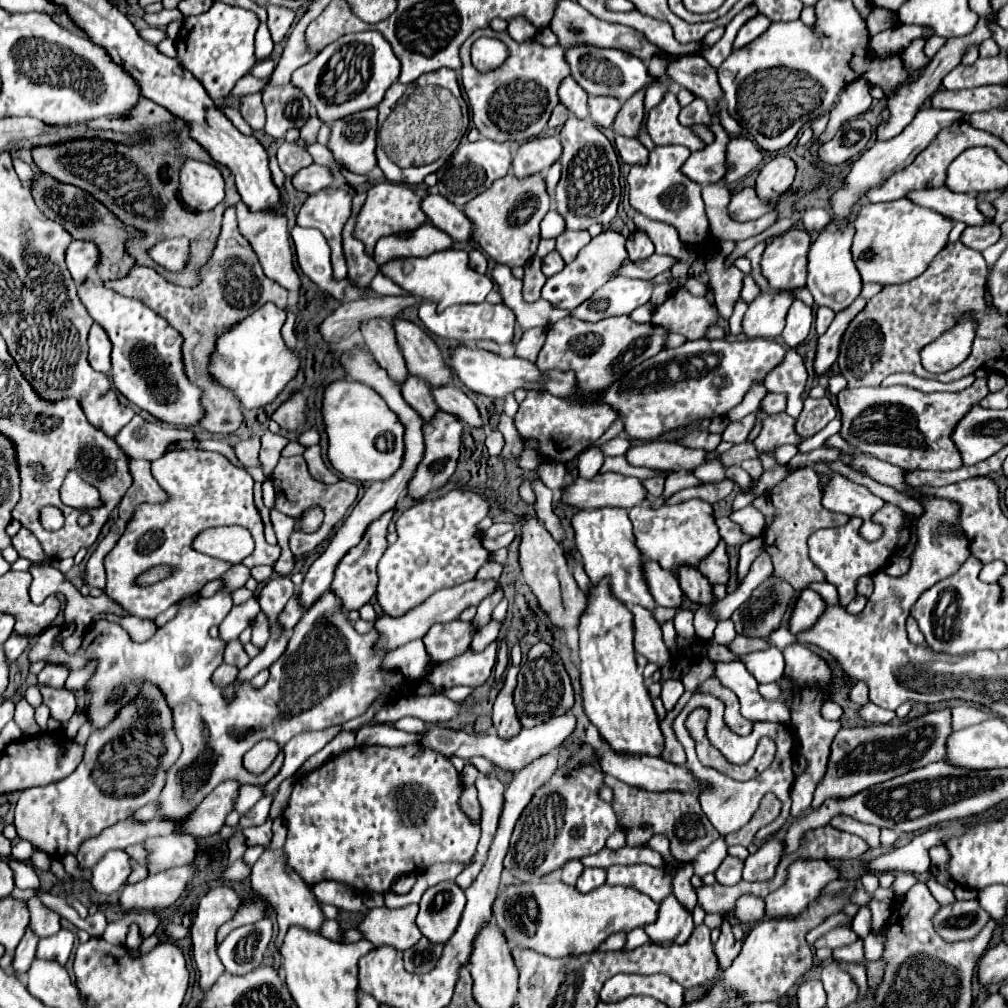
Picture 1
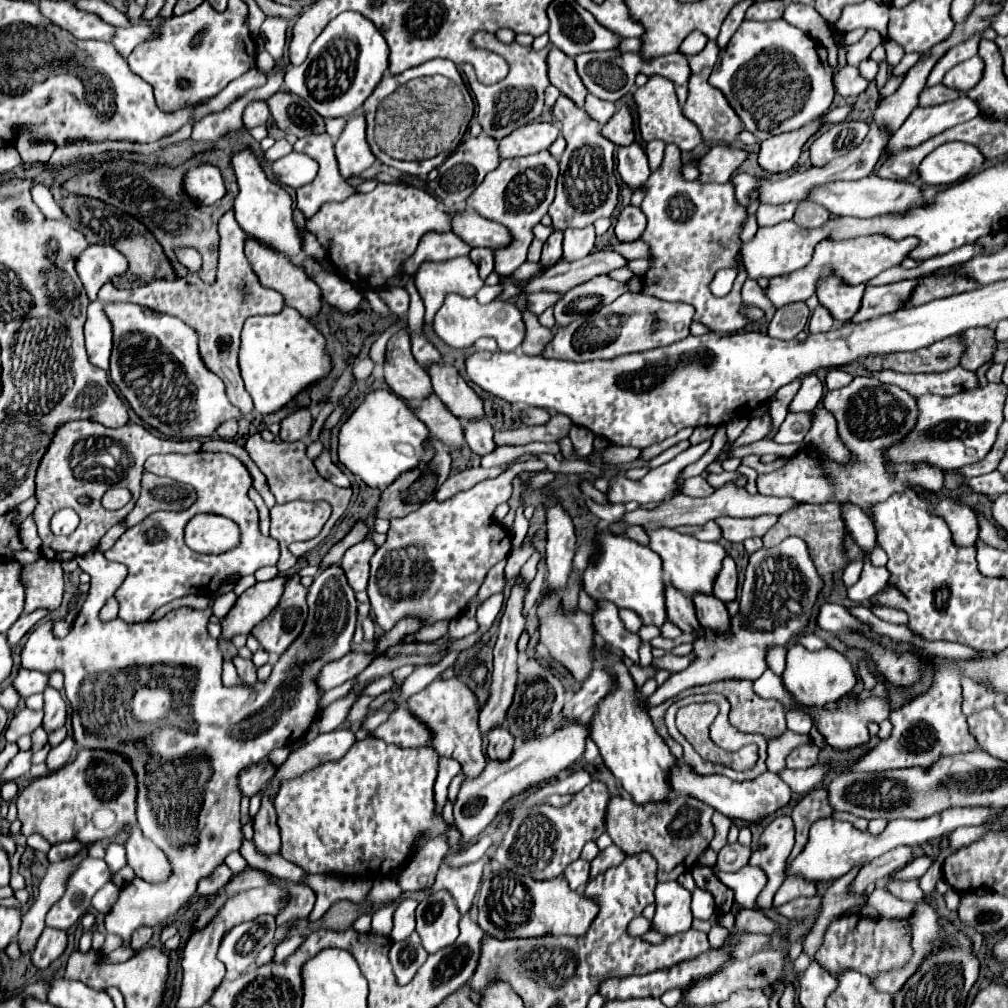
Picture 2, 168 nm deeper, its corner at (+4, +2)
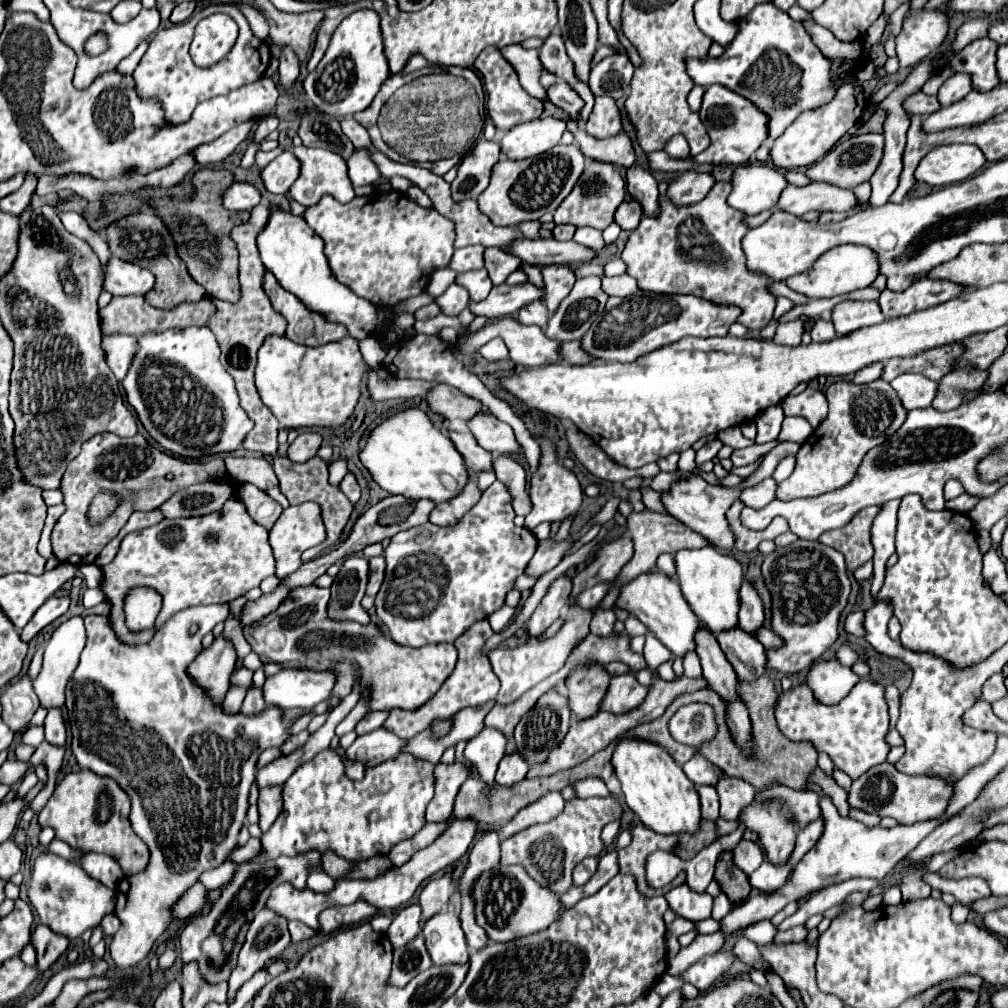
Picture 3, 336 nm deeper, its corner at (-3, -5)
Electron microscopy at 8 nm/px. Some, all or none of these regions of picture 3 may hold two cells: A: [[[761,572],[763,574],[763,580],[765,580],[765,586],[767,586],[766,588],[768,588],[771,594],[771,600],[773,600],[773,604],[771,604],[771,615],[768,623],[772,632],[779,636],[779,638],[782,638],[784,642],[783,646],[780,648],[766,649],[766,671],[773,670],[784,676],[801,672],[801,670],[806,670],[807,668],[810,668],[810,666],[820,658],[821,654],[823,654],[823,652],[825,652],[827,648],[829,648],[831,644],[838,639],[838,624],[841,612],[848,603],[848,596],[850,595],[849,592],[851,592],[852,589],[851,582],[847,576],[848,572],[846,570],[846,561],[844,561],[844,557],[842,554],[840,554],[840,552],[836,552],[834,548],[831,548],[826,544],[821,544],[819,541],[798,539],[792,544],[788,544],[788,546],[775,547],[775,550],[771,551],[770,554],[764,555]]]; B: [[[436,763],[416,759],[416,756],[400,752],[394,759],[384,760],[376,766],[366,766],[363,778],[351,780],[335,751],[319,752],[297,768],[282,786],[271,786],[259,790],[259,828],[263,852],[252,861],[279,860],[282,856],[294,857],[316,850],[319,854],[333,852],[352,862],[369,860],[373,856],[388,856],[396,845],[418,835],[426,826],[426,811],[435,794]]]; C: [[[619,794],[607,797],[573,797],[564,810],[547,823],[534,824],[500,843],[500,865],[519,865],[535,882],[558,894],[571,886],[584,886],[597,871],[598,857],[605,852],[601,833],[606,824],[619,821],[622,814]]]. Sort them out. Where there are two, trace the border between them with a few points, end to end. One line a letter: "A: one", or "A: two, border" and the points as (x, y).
A: one
B: two, border (282, 786), (282, 809), (268, 830), (262, 833)
C: two, border (597, 858), (594, 856), (585, 857), (572, 870), (572, 884)

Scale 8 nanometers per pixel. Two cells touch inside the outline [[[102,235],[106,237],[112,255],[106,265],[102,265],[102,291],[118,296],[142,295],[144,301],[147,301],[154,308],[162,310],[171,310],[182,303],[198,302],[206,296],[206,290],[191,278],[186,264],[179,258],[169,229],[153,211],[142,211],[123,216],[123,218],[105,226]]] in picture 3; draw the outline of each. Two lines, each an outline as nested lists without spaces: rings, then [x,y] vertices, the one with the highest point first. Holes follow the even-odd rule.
[[[142,211],[123,216],[105,226],[102,235],[106,237],[112,256],[137,264],[154,275],[153,288],[143,295],[144,301],[154,308],[171,310],[178,304],[198,302],[206,296],[206,290],[191,278],[186,264],[179,258],[169,229],[153,211]]]
[[[112,256],[102,265],[102,291],[118,296],[144,295],[155,283],[155,277],[146,269]]]

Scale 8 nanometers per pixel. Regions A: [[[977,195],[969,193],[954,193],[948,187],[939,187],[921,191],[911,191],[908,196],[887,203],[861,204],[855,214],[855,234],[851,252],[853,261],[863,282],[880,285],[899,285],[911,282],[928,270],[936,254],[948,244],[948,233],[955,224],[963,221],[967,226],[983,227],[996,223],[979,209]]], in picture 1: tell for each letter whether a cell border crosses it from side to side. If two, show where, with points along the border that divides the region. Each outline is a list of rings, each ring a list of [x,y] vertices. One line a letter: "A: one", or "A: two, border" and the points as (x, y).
A: two, border (906, 196), (921, 206), (948, 216), (953, 221)

